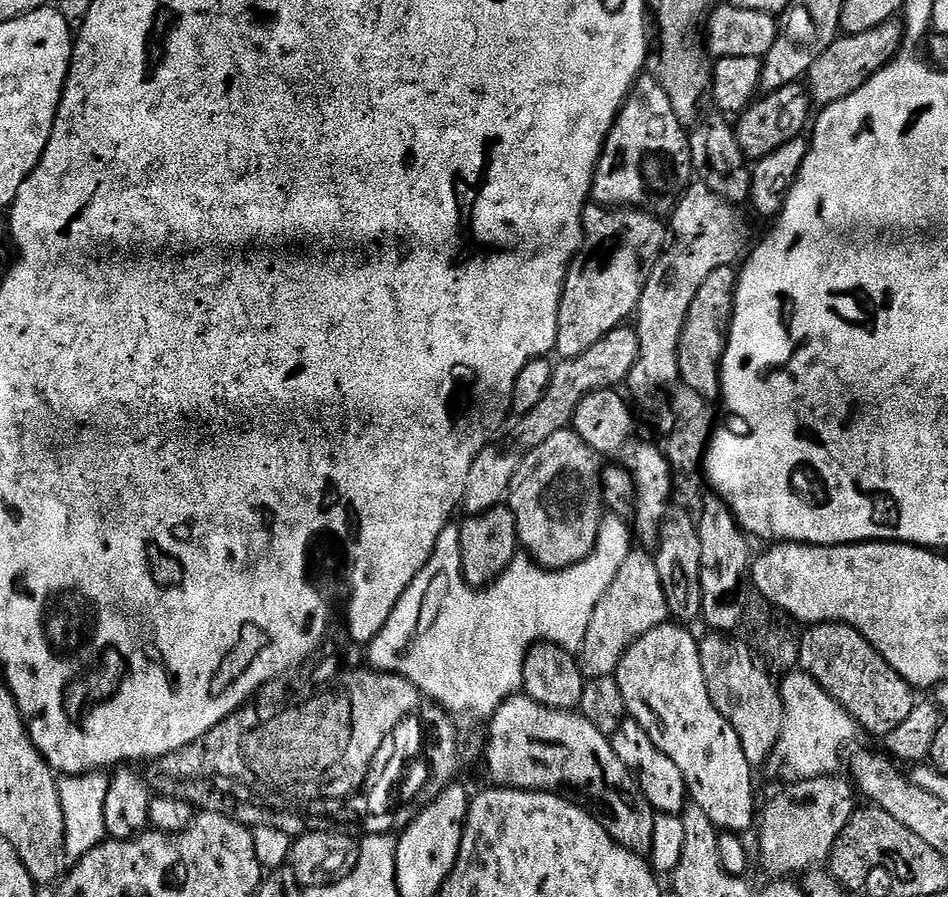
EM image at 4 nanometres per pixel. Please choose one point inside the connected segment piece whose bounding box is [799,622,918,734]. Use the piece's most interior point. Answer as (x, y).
(842, 662)

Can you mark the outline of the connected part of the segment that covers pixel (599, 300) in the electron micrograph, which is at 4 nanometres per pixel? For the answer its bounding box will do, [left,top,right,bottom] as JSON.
[555,202,670,360]

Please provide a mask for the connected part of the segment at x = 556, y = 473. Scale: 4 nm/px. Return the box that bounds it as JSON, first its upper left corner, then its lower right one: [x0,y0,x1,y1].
[506,427,606,572]

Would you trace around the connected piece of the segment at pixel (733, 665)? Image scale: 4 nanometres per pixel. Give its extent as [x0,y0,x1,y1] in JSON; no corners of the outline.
[699,634,784,766]

